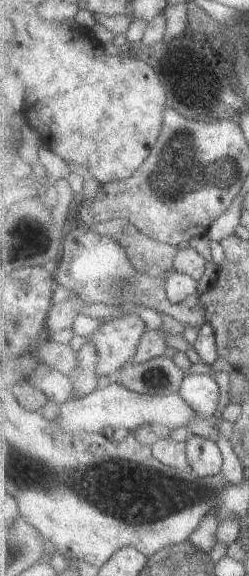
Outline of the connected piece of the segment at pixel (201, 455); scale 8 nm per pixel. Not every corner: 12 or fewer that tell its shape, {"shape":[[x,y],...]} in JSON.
{"shape":[[189,434],[189,461],[199,477],[223,469],[217,441]]}

